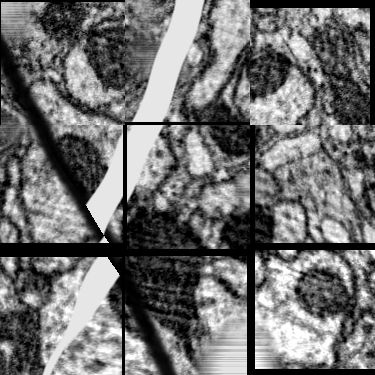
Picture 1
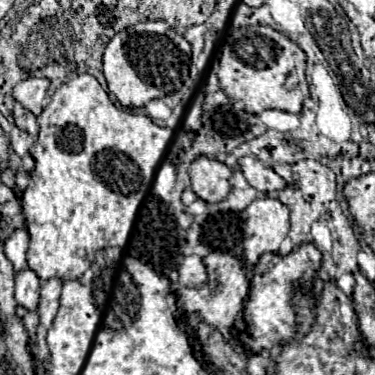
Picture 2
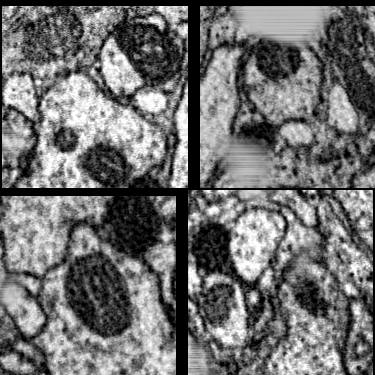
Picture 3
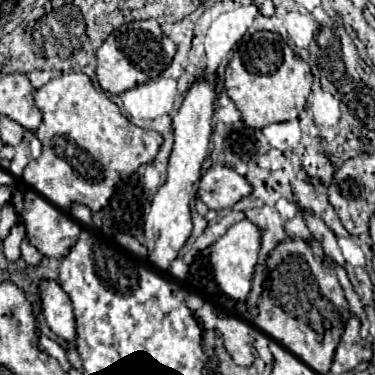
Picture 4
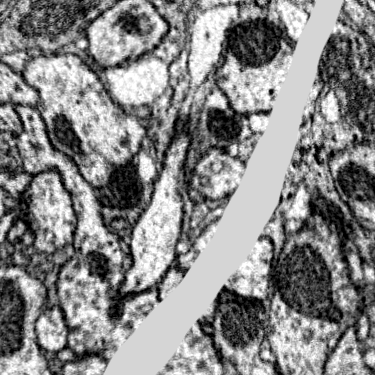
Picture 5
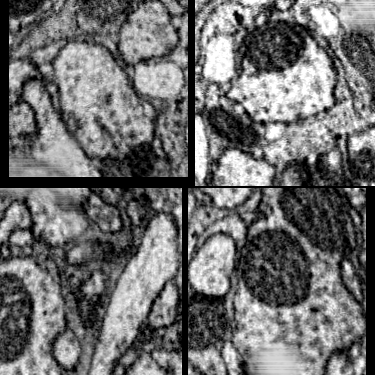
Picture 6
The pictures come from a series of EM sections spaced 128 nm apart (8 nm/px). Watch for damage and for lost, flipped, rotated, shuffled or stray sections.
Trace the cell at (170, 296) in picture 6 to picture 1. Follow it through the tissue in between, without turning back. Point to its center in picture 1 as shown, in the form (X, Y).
(290, 322)

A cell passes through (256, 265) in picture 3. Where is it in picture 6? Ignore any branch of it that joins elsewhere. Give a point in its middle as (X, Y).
(210, 270)

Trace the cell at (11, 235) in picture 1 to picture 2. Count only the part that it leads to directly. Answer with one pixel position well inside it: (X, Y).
(28, 287)

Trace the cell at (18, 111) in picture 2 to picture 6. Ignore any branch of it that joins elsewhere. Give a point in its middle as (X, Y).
(19, 121)

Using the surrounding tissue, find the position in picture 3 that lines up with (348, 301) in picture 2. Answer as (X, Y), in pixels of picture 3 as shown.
(346, 308)

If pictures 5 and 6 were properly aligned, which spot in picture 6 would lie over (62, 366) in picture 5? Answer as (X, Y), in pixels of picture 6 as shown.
(66, 371)

